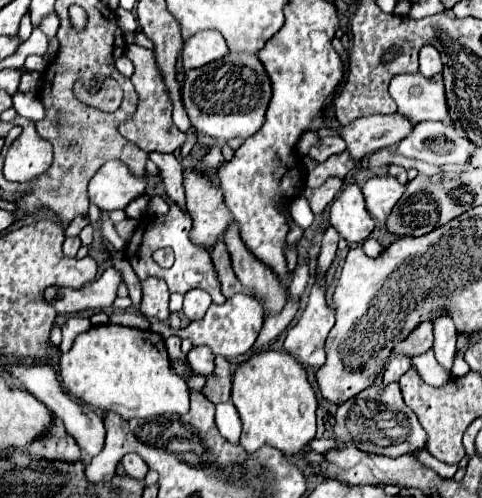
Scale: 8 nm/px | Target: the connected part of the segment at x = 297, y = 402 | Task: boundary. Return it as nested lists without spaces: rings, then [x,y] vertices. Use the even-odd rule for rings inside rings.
[[[259,350],[249,360],[245,360],[235,372],[233,372],[233,388],[231,388],[231,402],[239,412],[242,422],[242,432],[239,443],[247,452],[255,452],[263,444],[275,446],[287,456],[295,456],[305,452],[307,444],[315,438],[315,410],[317,400],[313,388],[309,388],[307,374],[303,366],[287,352],[283,350]]]

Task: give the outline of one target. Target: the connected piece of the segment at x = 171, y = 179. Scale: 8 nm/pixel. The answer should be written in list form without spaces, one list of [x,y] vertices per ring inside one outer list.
[[[151,152],[149,158],[159,168],[159,178],[163,180],[167,198],[173,200],[179,208],[185,208],[185,204],[183,204],[183,186],[181,186],[181,180],[183,180],[181,162],[173,154],[159,154],[159,152]]]

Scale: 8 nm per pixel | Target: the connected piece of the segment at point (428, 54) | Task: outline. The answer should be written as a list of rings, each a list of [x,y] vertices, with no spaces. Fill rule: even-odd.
[[[423,46],[419,54],[419,72],[425,78],[433,78],[435,74],[441,74],[443,64],[441,64],[441,54],[433,46]]]

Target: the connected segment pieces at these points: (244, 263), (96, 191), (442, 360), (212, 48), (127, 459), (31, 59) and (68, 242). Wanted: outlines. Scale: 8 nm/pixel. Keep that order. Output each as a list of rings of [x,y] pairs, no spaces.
[[[235,222],[229,224],[227,232],[223,234],[223,240],[229,248],[233,270],[239,282],[257,294],[267,314],[279,312],[287,302],[287,294],[285,294],[287,290],[285,284],[279,280],[279,276],[275,276],[275,272],[271,272],[271,268],[267,268],[261,260],[255,260],[251,252],[247,252],[247,246],[241,242],[239,228]]]
[[[119,160],[105,162],[89,184],[89,200],[101,210],[123,210],[131,200],[145,194],[147,178],[129,172]]]
[[[439,314],[433,320],[433,336],[435,336],[435,358],[443,368],[451,368],[453,356],[455,356],[455,340],[457,340],[457,328],[447,314]]]
[[[215,30],[197,32],[195,36],[191,36],[191,40],[187,40],[183,44],[183,50],[181,50],[183,68],[185,70],[201,68],[203,64],[223,58],[227,52],[229,52],[229,48],[219,32],[215,32]]]
[[[127,454],[127,456],[123,456],[123,468],[125,468],[125,472],[129,474],[129,476],[133,476],[133,478],[145,478],[145,474],[147,474],[147,464],[143,462],[143,458],[141,456],[137,456],[137,454]]]
[[[37,55],[28,56],[24,63],[24,68],[27,71],[37,71],[39,73],[43,73],[47,67],[46,61],[44,58]]]
[[[79,236],[76,237],[66,237],[64,243],[63,243],[63,253],[65,254],[65,256],[68,257],[75,257],[77,254],[77,251],[79,250],[79,248],[82,246],[82,242],[79,238]]]

